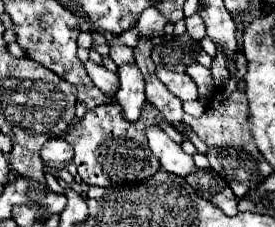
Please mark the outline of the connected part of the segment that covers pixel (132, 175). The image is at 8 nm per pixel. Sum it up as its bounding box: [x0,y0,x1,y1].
[65,96,163,186]

